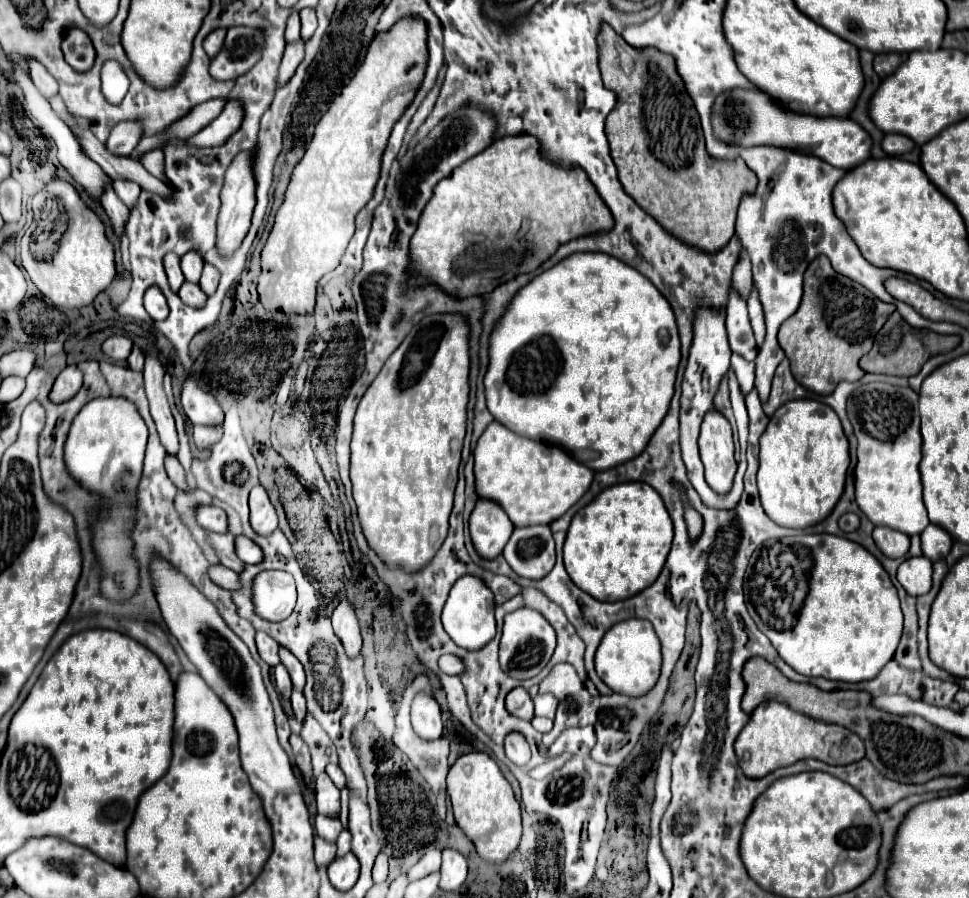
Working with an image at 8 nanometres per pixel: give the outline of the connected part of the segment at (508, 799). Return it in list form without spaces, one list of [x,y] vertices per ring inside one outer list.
[[[466,753],[458,757],[448,773],[448,795],[456,823],[474,843],[478,855],[490,863],[502,863],[518,847],[522,835],[520,803],[498,763],[488,753]]]

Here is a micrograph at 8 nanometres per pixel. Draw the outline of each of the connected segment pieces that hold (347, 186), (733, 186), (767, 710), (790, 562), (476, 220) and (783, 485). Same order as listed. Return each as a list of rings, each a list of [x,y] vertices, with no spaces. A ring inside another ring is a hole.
[[[400,19],[400,23],[396,23],[396,27],[388,31],[388,35],[384,35],[384,43],[372,41],[366,59],[358,67],[356,75],[348,85],[344,85],[340,95],[334,97],[328,113],[324,113],[324,117],[318,121],[316,137],[312,137],[306,155],[294,167],[284,203],[276,213],[274,227],[262,249],[258,293],[260,303],[266,309],[284,309],[294,313],[314,311],[318,279],[338,267],[340,257],[344,255],[344,249],[354,235],[354,217],[372,199],[376,181],[380,177],[380,159],[392,125],[396,117],[402,115],[404,107],[414,99],[414,93],[424,77],[426,51],[426,25],[422,25],[420,19]]]
[[[604,25],[600,31],[600,71],[604,85],[618,95],[616,107],[606,117],[606,137],[610,143],[614,165],[618,169],[620,183],[632,195],[632,199],[676,239],[704,253],[720,251],[734,235],[736,211],[742,193],[746,195],[756,191],[756,175],[746,167],[742,159],[716,161],[706,153],[700,119],[696,115],[692,99],[688,99],[684,85],[678,87],[672,81],[672,77],[678,75],[670,55],[664,55],[654,47],[646,51],[626,47],[622,37],[616,35],[608,25]],[[638,57],[644,57],[644,63],[638,61]],[[624,61],[632,61],[630,71],[626,71]]]
[[[780,701],[760,703],[760,707],[756,707],[756,711],[750,715],[750,723],[740,731],[734,747],[744,775],[756,779],[810,757],[830,765],[848,765],[864,759],[864,745],[856,733],[836,723],[824,723],[796,713]]]
[[[838,535],[770,539],[752,553],[744,599],[756,627],[800,675],[832,681],[868,681],[894,657],[902,637],[896,587],[878,559]]]
[[[512,135],[512,137],[502,137],[496,139],[490,147],[486,147],[482,153],[478,153],[476,157],[464,161],[460,167],[456,167],[452,171],[450,177],[442,179],[436,187],[434,187],[434,195],[428,203],[428,207],[424,209],[418,229],[412,237],[412,283],[440,283],[440,287],[444,287],[444,291],[456,291],[456,295],[484,295],[490,293],[494,287],[498,287],[500,283],[504,283],[506,279],[510,279],[510,271],[514,271],[514,267],[520,267],[520,255],[522,255],[522,273],[530,273],[536,271],[546,259],[550,259],[556,249],[572,239],[584,237],[584,235],[594,235],[594,233],[602,233],[602,231],[610,231],[614,227],[614,219],[610,209],[606,207],[606,203],[600,199],[598,191],[594,189],[594,185],[590,183],[590,179],[586,177],[586,173],[580,167],[560,167],[550,163],[542,149],[540,149],[540,141],[534,135]]]
[[[810,399],[784,403],[760,437],[758,489],[764,511],[782,527],[806,529],[824,521],[844,493],[850,445],[834,409]]]

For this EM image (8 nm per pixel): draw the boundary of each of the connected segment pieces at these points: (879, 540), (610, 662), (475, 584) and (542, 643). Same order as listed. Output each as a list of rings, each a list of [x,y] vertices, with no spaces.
[[[876,527],[872,535],[874,535],[874,541],[884,555],[904,557],[908,553],[908,547],[910,547],[908,535],[896,531],[896,529],[890,529],[890,527]]]
[[[628,619],[616,623],[602,639],[596,651],[596,671],[598,677],[614,691],[628,697],[642,697],[646,695],[660,677],[662,653],[660,641],[654,633],[650,621],[644,619]]]
[[[462,575],[450,589],[448,601],[444,605],[442,613],[442,625],[450,639],[464,647],[464,649],[482,649],[488,641],[494,639],[496,635],[496,621],[494,621],[494,595],[492,591],[484,585],[482,579],[474,575]]]
[[[520,607],[504,617],[504,629],[500,639],[500,665],[502,671],[516,679],[530,679],[538,675],[550,661],[556,647],[556,633],[542,613],[530,607]]]

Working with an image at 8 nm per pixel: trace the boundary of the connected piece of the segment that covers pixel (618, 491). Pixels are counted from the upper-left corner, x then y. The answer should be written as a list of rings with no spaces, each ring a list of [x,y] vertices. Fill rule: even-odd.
[[[648,483],[612,485],[574,515],[564,543],[564,565],[570,579],[588,595],[598,601],[622,601],[658,579],[672,537],[672,519]]]

